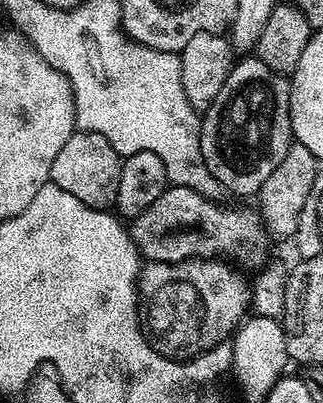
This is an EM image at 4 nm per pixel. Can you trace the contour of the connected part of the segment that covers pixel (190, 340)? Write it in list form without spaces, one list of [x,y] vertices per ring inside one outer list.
[[[219,258],[213,260],[182,260],[176,264],[166,264],[165,262],[144,263],[139,269],[139,318],[143,326],[143,332],[147,335],[147,340],[153,346],[153,350],[157,350],[162,356],[168,356],[171,360],[184,361],[191,359],[192,356],[198,356],[200,352],[207,351],[214,344],[226,341],[236,331],[240,321],[244,319],[245,313],[243,311],[248,311],[249,308],[249,284],[246,279],[243,281],[242,275],[244,276],[244,273],[238,267],[232,266]]]

